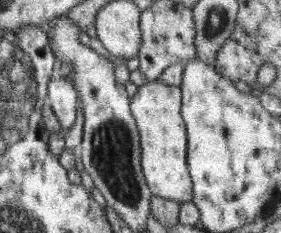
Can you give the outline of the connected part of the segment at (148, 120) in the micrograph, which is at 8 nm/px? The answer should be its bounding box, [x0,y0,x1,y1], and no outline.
[132,79,194,204]

